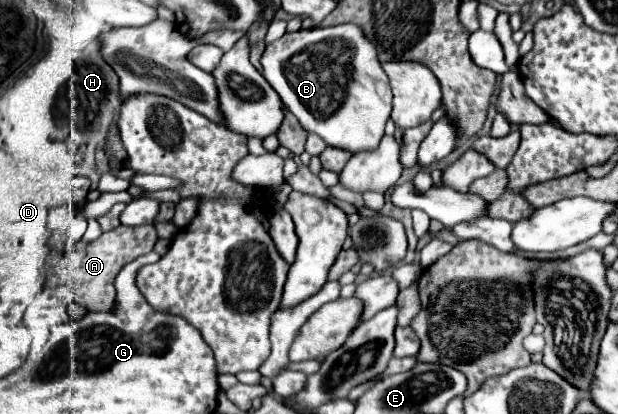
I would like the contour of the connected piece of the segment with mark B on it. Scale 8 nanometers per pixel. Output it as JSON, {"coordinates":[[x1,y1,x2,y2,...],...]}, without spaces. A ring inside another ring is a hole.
{"coordinates":[[346,23,336,27,314,27,310,31,300,29,294,33,284,33,278,41,266,45,260,63,266,81,274,87,282,103,306,131,318,133,328,145,342,147,352,153,378,147,384,135,384,125,390,119,392,91,388,75,378,61,376,47,362,35,362,31,358,31,358,27]]}

